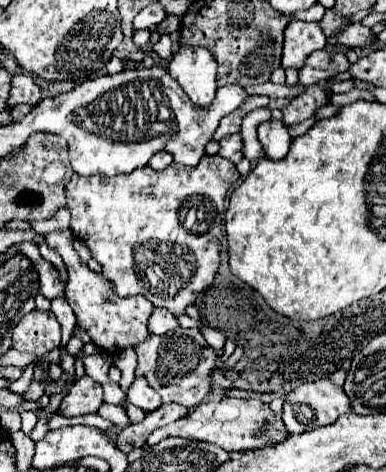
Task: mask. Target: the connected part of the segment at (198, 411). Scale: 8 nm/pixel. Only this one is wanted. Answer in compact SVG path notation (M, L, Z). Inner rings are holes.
M226 397L222 401L202 401L186 417L168 425L166 429L152 431L148 445L156 445L166 437L188 437L196 441L206 441L216 447L222 447L228 453L244 453L248 449L262 449L268 445L278 445L288 439L282 413L274 413L268 403L260 399L236 399Z

